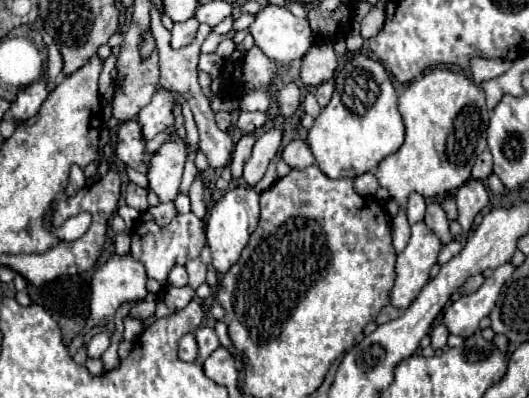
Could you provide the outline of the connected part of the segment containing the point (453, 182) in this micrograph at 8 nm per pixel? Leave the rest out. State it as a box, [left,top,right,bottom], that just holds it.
[372,69,490,253]

